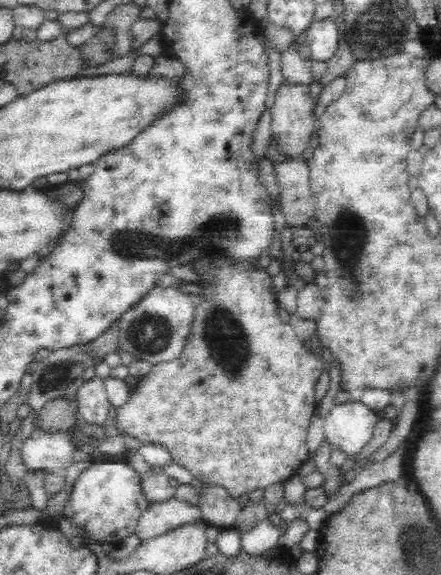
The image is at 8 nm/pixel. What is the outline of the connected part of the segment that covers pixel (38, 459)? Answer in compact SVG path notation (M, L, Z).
M36 429L22 441L20 459L28 471L63 472L73 463L72 444L66 432Z

